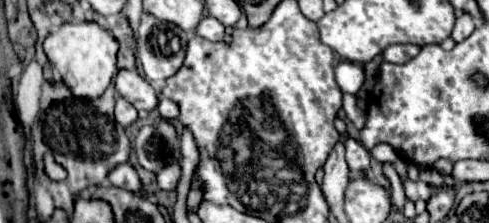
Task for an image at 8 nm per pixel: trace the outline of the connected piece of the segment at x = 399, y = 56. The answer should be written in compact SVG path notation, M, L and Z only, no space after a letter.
M391 45L383 51L383 57L385 61L389 63L407 63L409 59L413 59L417 53L421 51L419 45Z

